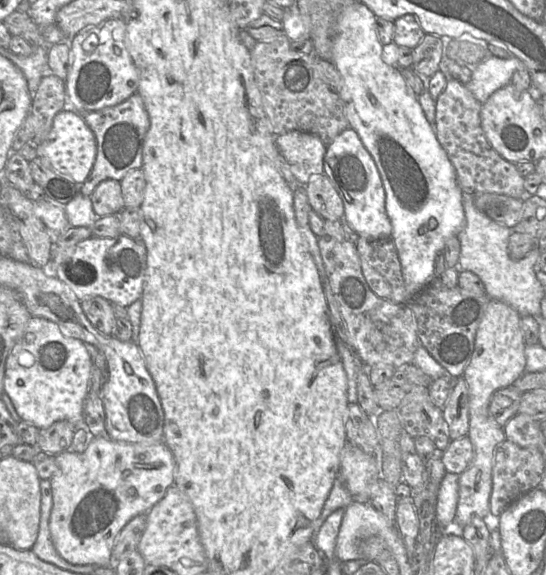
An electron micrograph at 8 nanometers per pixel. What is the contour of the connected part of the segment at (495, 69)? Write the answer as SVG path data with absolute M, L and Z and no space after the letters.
M490 54L472 67L472 78L464 85L480 103L484 103L492 93L509 84L514 72L519 69L526 69L519 58L513 55L499 58Z

